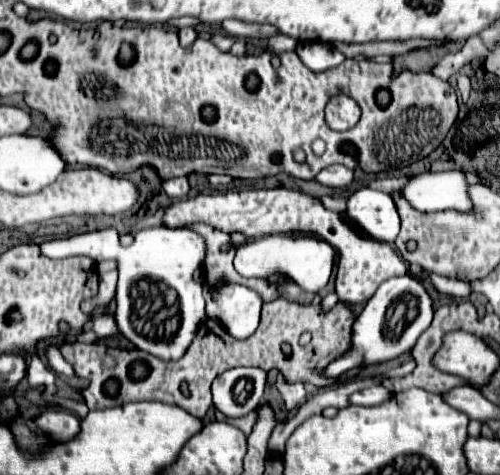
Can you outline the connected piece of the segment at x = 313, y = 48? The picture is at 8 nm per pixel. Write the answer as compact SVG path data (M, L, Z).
M304 42L297 47L296 52L311 70L327 70L345 60L345 56L333 44L324 42Z

